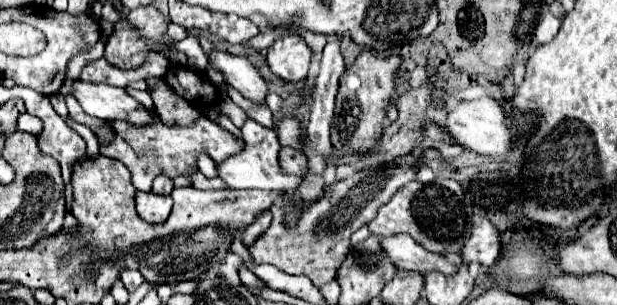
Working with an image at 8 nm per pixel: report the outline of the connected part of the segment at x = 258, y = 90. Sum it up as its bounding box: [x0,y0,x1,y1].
[208,51,268,103]

